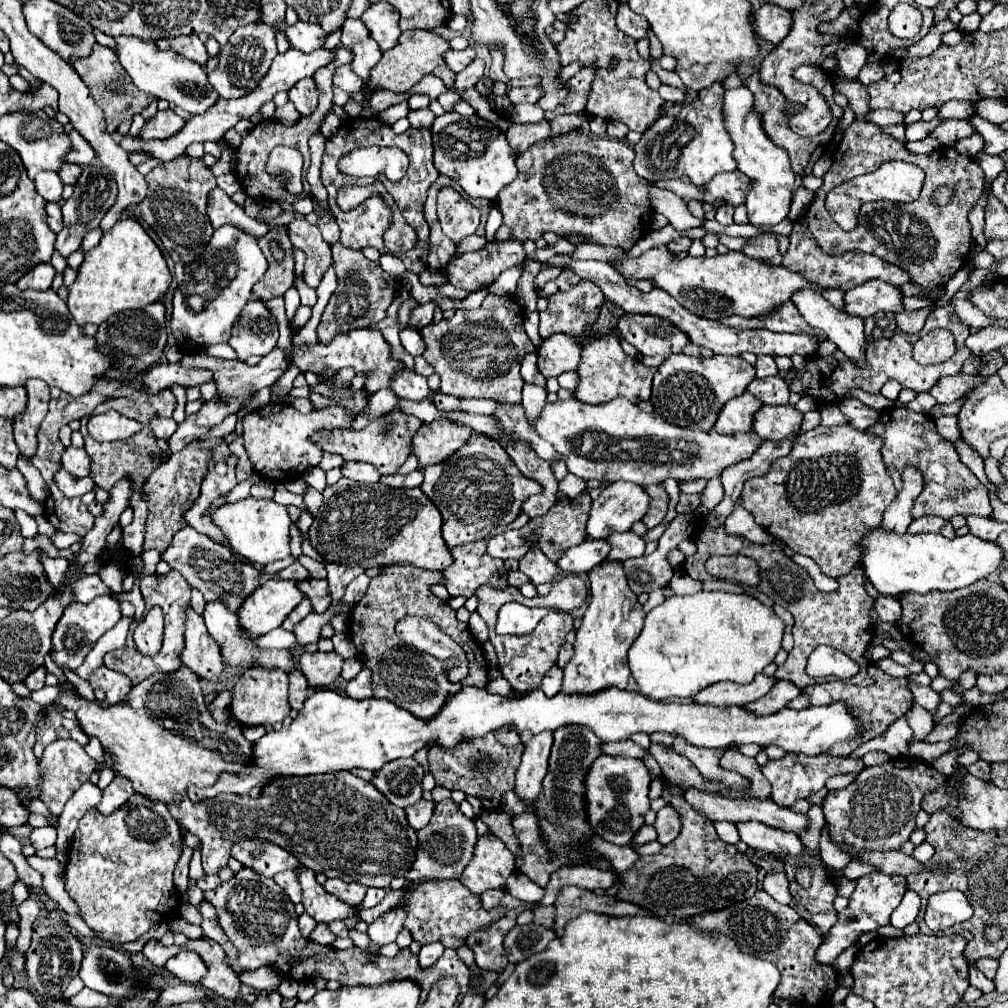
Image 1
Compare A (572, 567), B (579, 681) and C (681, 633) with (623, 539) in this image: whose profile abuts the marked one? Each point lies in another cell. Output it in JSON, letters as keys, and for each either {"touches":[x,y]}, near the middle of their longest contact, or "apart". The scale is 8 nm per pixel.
{"A":{"touches":[610,548]},"B":{"touches":[614,561]},"C":"apart"}

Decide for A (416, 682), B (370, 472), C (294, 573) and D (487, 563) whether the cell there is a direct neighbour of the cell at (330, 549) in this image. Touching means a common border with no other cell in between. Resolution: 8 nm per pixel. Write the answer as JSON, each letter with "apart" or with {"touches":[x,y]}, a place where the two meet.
{"A":{"touches":[412,565]},"B":{"touches":[359,481]},"C":"apart","D":{"touches":[451,561]}}

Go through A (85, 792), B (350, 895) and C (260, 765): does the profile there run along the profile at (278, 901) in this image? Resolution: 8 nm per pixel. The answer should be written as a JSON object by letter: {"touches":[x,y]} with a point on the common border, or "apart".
{"A":"apart","B":"apart","C":"apart"}

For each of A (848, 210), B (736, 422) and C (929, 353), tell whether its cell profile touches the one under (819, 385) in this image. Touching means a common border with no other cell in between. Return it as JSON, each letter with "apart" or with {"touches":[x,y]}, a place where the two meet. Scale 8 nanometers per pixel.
{"A":"apart","B":"apart","C":{"touches":[926,334]}}

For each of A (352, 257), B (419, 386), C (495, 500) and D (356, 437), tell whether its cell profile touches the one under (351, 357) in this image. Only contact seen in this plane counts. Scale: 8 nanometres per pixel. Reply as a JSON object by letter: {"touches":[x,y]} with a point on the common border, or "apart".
{"A":{"touches":[341,333]},"B":{"touches":[394,374]},"C":"apart","D":"apart"}

